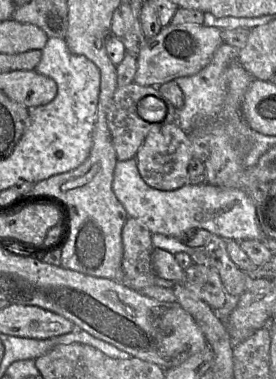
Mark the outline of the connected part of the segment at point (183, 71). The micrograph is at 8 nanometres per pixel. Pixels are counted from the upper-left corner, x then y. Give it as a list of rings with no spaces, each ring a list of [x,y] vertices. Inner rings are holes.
[[[169,24],[160,32],[146,39],[145,46],[137,56],[134,81],[142,86],[156,86],[183,76],[191,76],[202,70],[223,43],[222,30],[198,24]]]

